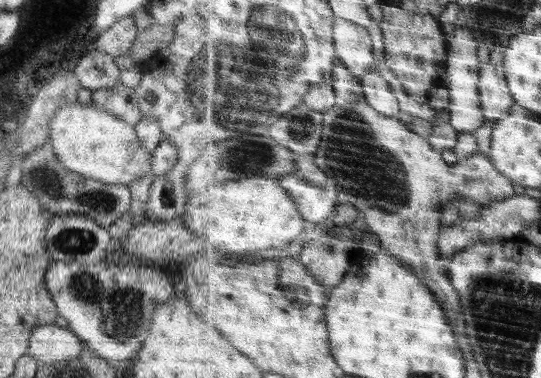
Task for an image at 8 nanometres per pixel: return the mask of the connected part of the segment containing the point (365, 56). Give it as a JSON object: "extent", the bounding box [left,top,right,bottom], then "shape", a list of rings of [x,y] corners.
{"extent":[335,19,376,77],"shape":[[[338,19],[335,26],[337,55],[349,70],[359,77],[367,74],[367,69],[375,68],[376,59],[373,51],[373,35],[367,27],[353,20]]]}

